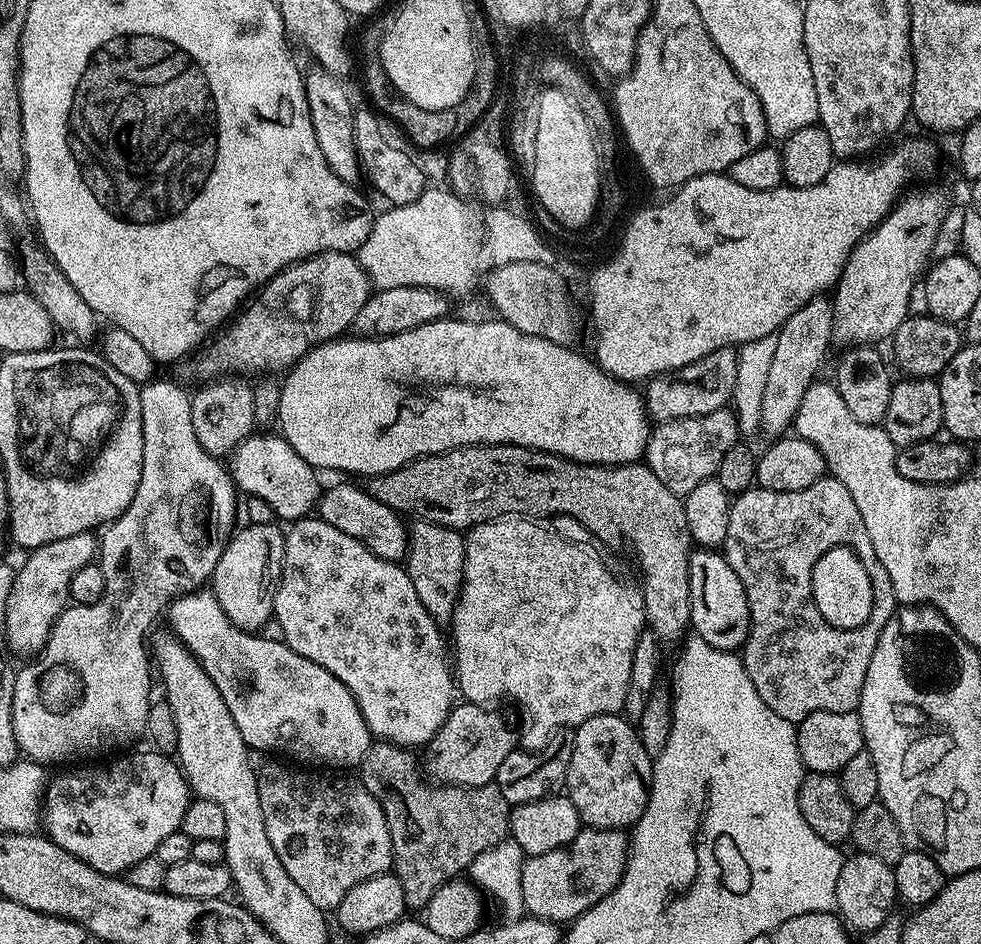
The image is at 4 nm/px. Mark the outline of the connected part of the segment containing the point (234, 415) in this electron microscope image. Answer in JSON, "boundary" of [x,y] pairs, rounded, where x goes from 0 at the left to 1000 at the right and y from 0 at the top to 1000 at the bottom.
{"boundary":[[[221,400],[209,406],[196,419],[196,446],[198,460],[215,483],[231,484],[241,478],[241,474],[251,463],[258,461],[257,448],[261,445],[261,419],[253,407],[248,407],[245,400]]]}

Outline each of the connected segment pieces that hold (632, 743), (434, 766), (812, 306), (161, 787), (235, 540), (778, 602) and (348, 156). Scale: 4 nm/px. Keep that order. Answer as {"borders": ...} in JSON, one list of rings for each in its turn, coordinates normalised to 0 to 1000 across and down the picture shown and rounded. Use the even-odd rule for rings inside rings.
{"borders":[[[[635,757],[607,758],[586,768],[577,841],[601,877],[643,878],[661,853],[666,802],[659,799],[651,774]]],[[[469,744],[462,749],[455,765],[442,778],[437,788],[431,789],[430,818],[437,827],[450,833],[486,835],[505,827],[508,811],[527,791],[526,780],[514,768],[514,763],[501,749]]],[[[837,311],[828,315],[822,324],[809,328],[805,337],[790,353],[791,365],[789,367],[789,383],[785,383],[785,396],[781,396],[781,415],[777,417],[777,439],[775,440],[776,459],[780,458],[783,464],[795,464],[808,452],[813,436],[813,430],[818,426],[822,413],[833,401],[836,389],[844,377],[844,364],[848,359],[848,320],[843,313]]],[[[150,796],[99,814],[77,811],[74,818],[52,823],[43,849],[43,877],[49,889],[109,928],[122,928],[145,909],[159,906],[161,892],[183,880],[194,836],[174,800]]],[[[281,553],[253,555],[249,560],[238,563],[214,615],[214,626],[220,630],[230,655],[249,669],[264,671],[269,660],[278,656],[281,620],[285,618],[292,587],[292,564],[284,557]]],[[[847,506],[830,511],[830,515],[822,515],[822,519],[794,521],[793,519],[781,519],[774,515],[761,517],[760,520],[753,522],[746,530],[744,553],[740,557],[740,570],[736,577],[736,584],[738,590],[744,595],[748,608],[752,608],[752,612],[756,615],[756,625],[760,625],[760,633],[765,642],[765,659],[767,662],[761,676],[758,678],[756,698],[765,722],[769,722],[769,731],[773,731],[773,739],[777,739],[777,744],[781,744],[781,748],[785,748],[785,752],[789,752],[789,756],[797,756],[797,761],[808,765],[820,763],[831,754],[873,754],[879,739],[879,722],[883,722],[883,710],[887,707],[887,697],[891,697],[891,684],[895,684],[899,663],[903,663],[903,659],[907,659],[907,655],[912,650],[915,643],[915,637],[911,629],[911,621],[907,621],[907,612],[899,601],[899,595],[895,595],[895,587],[891,587],[891,578],[887,578],[887,566],[883,566],[883,557],[879,557],[879,544],[875,544],[875,536],[871,536],[871,528],[866,528],[866,519],[862,519],[862,515],[858,515],[858,511]],[[848,579],[864,579],[869,583],[881,596],[883,607],[887,612],[887,620],[890,621],[890,645],[887,646],[885,657],[873,666],[854,666],[848,663],[835,649],[834,642],[831,641],[828,632],[827,606],[840,585]]],[[[318,70],[315,76],[313,73],[309,82],[316,129],[320,129],[320,146],[324,146],[324,156],[328,159],[328,167],[332,167],[332,176],[336,176],[338,183],[349,189],[349,193],[360,197],[366,196],[366,191],[369,191],[369,179],[363,154],[363,124],[359,106],[351,94],[352,86],[325,70]]]]}

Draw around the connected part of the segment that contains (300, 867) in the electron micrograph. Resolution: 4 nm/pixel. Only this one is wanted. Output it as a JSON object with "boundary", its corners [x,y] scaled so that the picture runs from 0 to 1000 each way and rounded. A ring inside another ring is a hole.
{"boundary":[[[273,809],[263,818],[261,832],[263,833],[263,850],[267,850],[267,871],[271,871],[271,883],[275,888],[275,896],[279,896],[279,905],[283,905],[283,913],[287,913],[287,917],[292,917],[292,926],[296,926],[296,930],[300,930],[300,934],[304,934],[304,939],[308,939],[308,944],[312,947],[312,951],[316,951],[316,956],[320,956],[320,960],[331,964],[340,964],[349,956],[349,951],[353,951],[353,947],[357,947],[357,943],[361,943],[361,939],[365,939],[365,934],[373,934],[373,930],[381,930],[388,928],[389,925],[400,919],[400,893],[398,892],[398,879],[393,875],[393,862],[389,858],[389,854],[381,846],[377,840],[371,835],[370,831],[362,825],[354,826],[351,820],[326,820],[330,822],[321,822],[321,817],[310,816],[314,818],[301,818],[298,814],[288,814],[285,809]]]}

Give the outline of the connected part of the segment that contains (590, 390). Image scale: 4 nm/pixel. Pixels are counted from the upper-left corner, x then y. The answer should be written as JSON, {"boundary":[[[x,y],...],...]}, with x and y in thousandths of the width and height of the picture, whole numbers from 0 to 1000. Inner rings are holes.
{"boundary":[[[509,337],[461,338],[443,339],[401,356],[372,358],[366,354],[359,354],[354,358],[334,360],[331,364],[316,370],[288,399],[290,408],[285,411],[284,461],[288,462],[292,468],[296,468],[298,476],[319,496],[323,498],[339,496],[343,500],[360,500],[363,504],[371,504],[370,506],[392,504],[402,498],[413,496],[415,492],[427,487],[430,483],[444,483],[461,475],[478,475],[481,470],[527,470],[533,475],[546,475],[549,479],[560,479],[590,492],[647,492],[655,484],[657,477],[661,476],[663,442],[656,430],[655,418],[651,414],[647,415],[644,412],[647,410],[643,406],[614,393],[602,376],[594,377],[579,364],[566,364],[557,358],[532,354],[532,350],[524,350],[524,345]]]}

